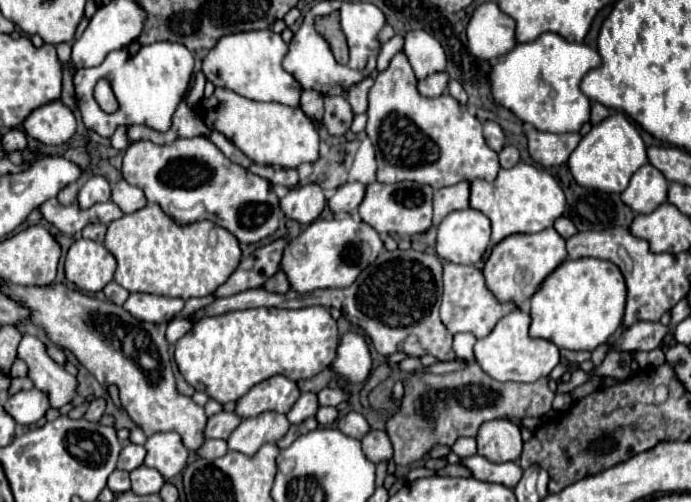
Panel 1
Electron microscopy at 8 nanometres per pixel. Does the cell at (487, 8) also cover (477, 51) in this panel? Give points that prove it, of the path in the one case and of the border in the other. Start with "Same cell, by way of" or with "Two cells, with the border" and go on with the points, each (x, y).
Same cell, by way of (487, 30)

